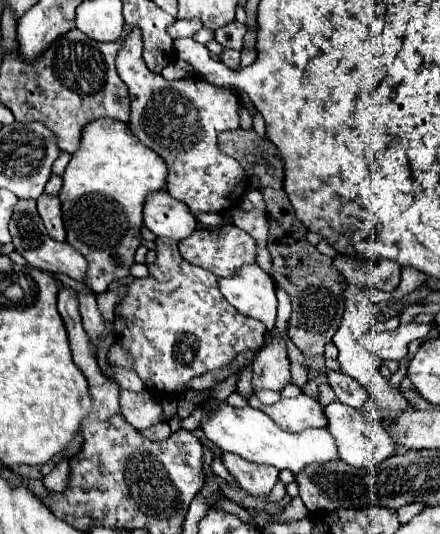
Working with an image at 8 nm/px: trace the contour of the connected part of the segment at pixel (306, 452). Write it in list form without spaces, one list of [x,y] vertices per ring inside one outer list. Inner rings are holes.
[[[227,402],[209,406],[207,416],[201,420],[199,428],[223,452],[239,454],[241,458],[257,462],[257,464],[271,464],[277,470],[289,468],[289,470],[293,470],[293,474],[303,470],[307,464],[329,462],[329,460],[339,458],[337,448],[335,448],[335,438],[331,436],[329,430],[309,428],[309,430],[303,430],[301,434],[289,434],[289,432],[281,430],[265,412],[255,410],[251,406],[233,408]]]

